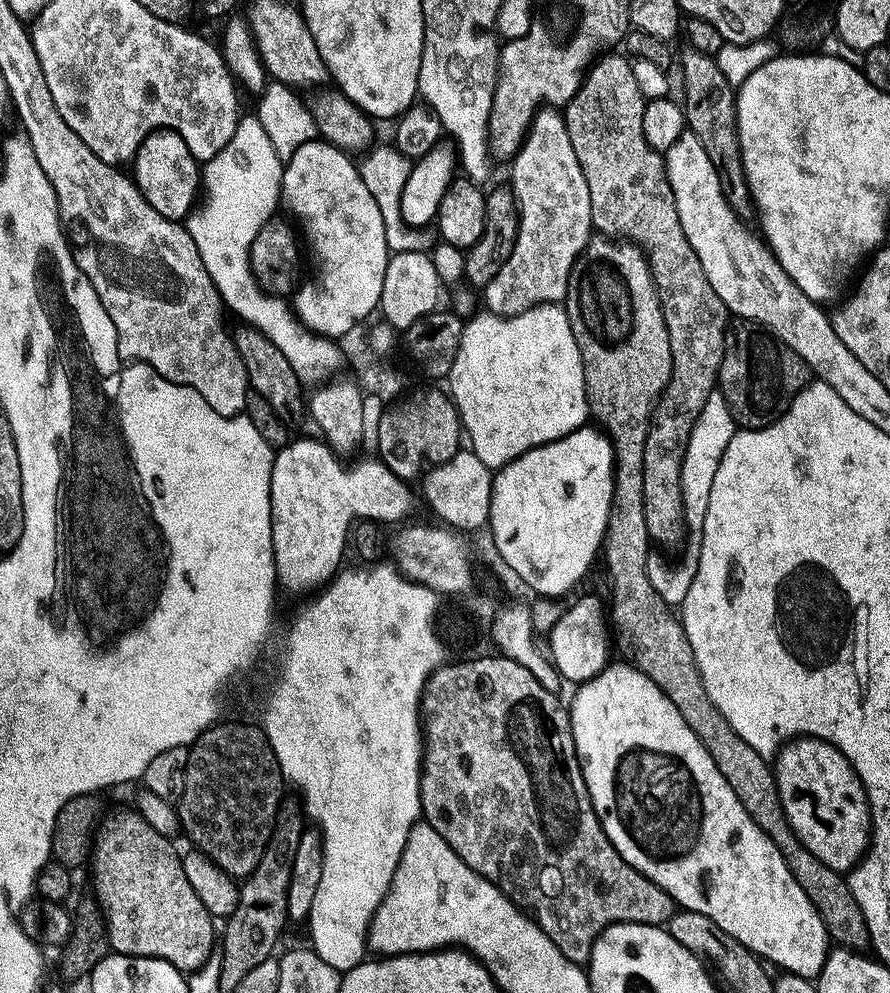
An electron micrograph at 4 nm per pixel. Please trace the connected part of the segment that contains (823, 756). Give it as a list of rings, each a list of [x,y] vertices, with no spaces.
[[[796,738],[774,760],[776,785],[794,834],[830,870],[847,874],[872,847],[872,811],[862,778],[846,757],[824,740]]]

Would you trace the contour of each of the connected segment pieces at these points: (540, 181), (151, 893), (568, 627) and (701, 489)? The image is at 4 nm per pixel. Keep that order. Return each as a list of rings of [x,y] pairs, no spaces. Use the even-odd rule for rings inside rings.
[[[545,107],[543,110],[537,111],[526,135],[523,144],[520,145],[519,152],[516,153],[511,161],[512,181],[510,187],[516,193],[516,206],[518,209],[518,227],[516,230],[516,245],[514,246],[514,254],[510,254],[510,258],[502,266],[502,270],[494,278],[494,282],[490,282],[487,288],[483,289],[482,300],[488,303],[487,311],[494,316],[521,316],[531,310],[531,308],[541,308],[543,304],[563,305],[568,298],[568,287],[570,286],[570,278],[576,263],[580,261],[582,253],[588,249],[588,243],[594,239],[594,229],[592,226],[592,203],[590,202],[590,186],[586,186],[586,174],[582,174],[582,166],[578,166],[578,154],[574,154],[574,146],[570,142],[570,130],[568,123],[564,121],[563,115],[555,108]]]
[[[139,811],[116,812],[101,823],[92,845],[90,869],[96,875],[96,892],[108,924],[111,951],[121,956],[141,956],[147,960],[170,962],[179,972],[193,974],[208,964],[218,948],[218,924],[202,906],[202,898],[186,878],[181,853],[176,853],[173,841],[158,834],[150,822],[140,817]]]
[[[584,596],[576,605],[569,607],[564,617],[554,626],[550,641],[552,654],[550,660],[563,679],[579,686],[588,683],[596,676],[602,675],[610,663],[608,644],[610,648],[610,620],[606,615],[606,604],[596,596]]]
[[[719,390],[713,392],[710,403],[704,407],[696,423],[684,463],[684,518],[693,537],[704,535],[706,510],[710,510],[710,494],[714,491],[714,477],[718,475],[718,466],[722,466],[726,446],[730,446],[737,431],[738,425],[726,398]]]

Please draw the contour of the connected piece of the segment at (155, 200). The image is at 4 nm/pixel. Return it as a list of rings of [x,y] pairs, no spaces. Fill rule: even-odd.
[[[153,132],[144,140],[134,161],[134,179],[140,193],[162,214],[162,218],[177,222],[187,221],[198,204],[202,192],[202,168],[193,158],[188,143],[176,132]]]

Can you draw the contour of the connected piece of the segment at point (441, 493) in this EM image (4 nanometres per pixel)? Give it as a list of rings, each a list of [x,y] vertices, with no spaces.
[[[461,450],[450,462],[433,467],[423,477],[424,488],[430,495],[436,496],[436,512],[447,527],[461,533],[487,529],[492,519],[492,481],[493,469],[482,462],[470,450]]]

